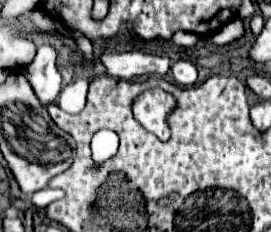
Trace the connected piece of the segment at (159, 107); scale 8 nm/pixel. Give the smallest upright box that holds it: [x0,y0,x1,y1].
[134,89,174,141]

